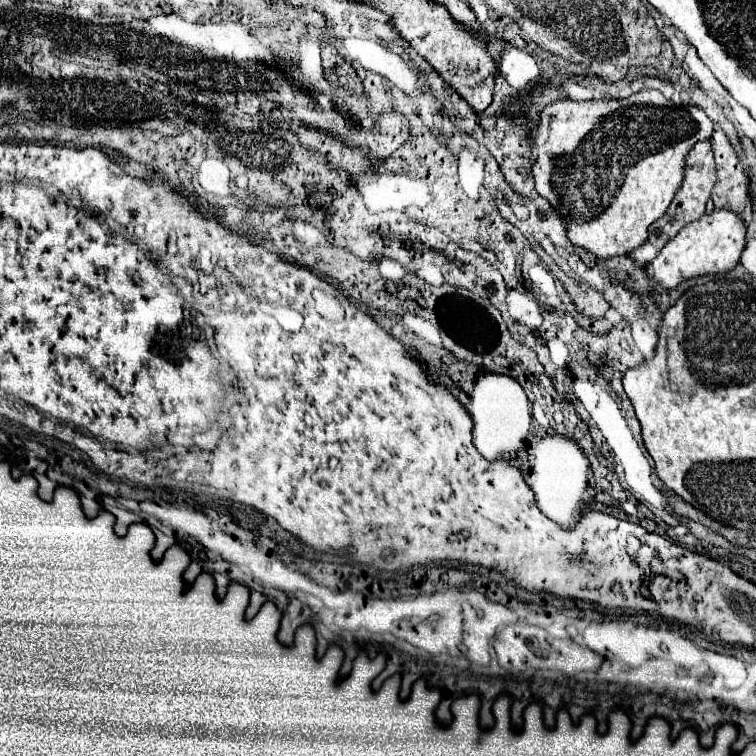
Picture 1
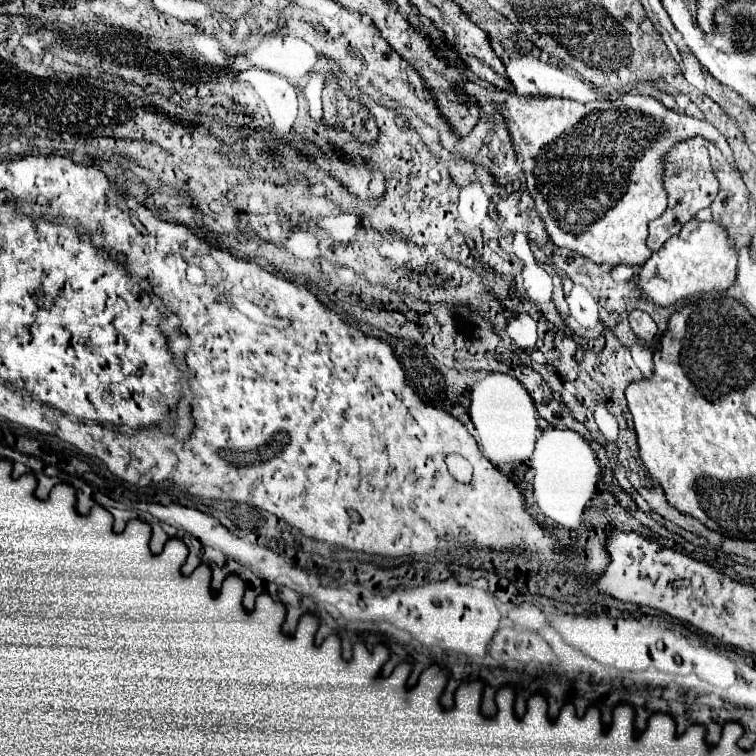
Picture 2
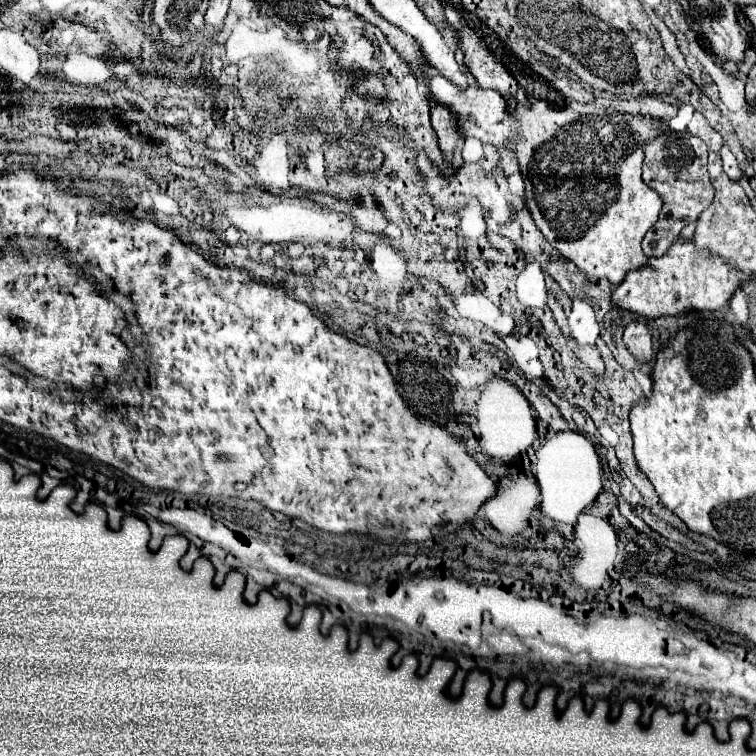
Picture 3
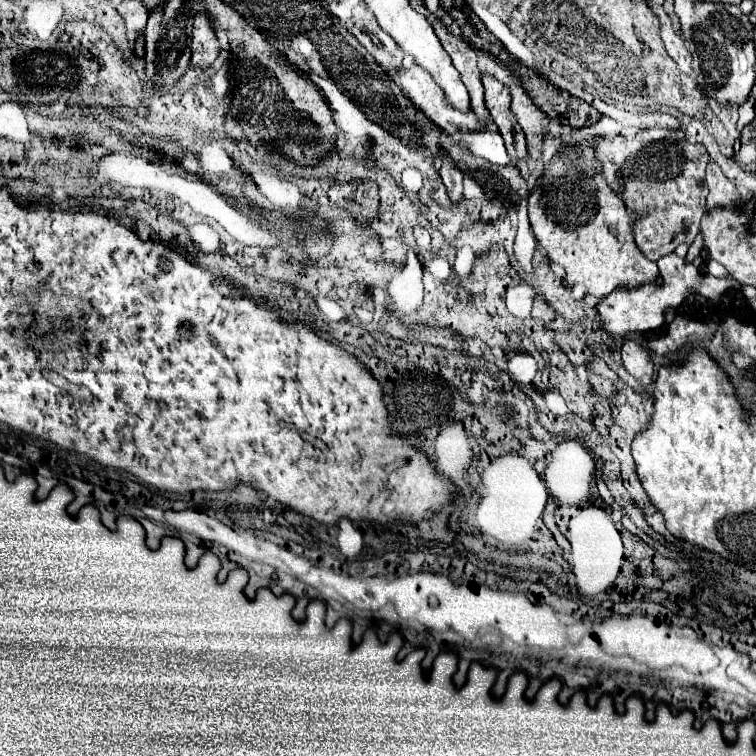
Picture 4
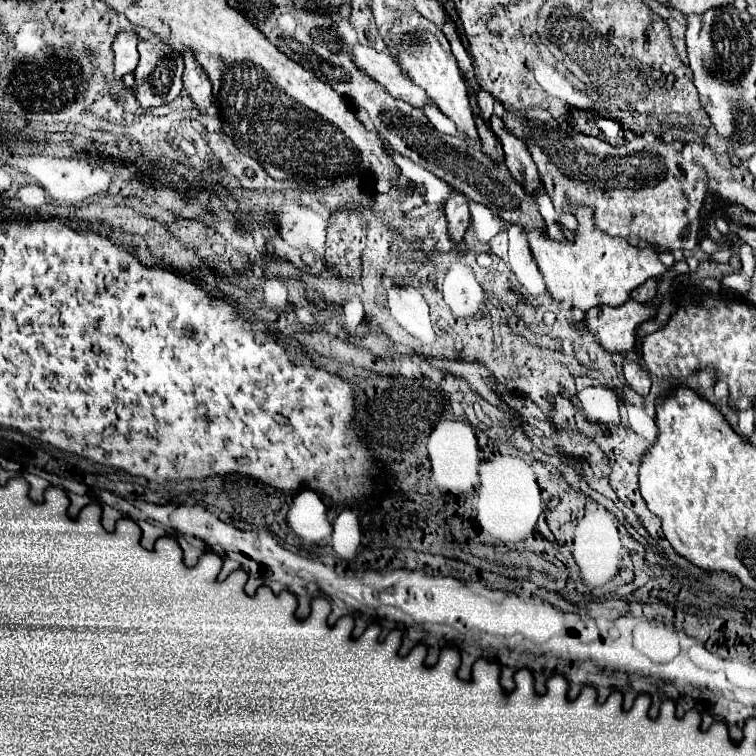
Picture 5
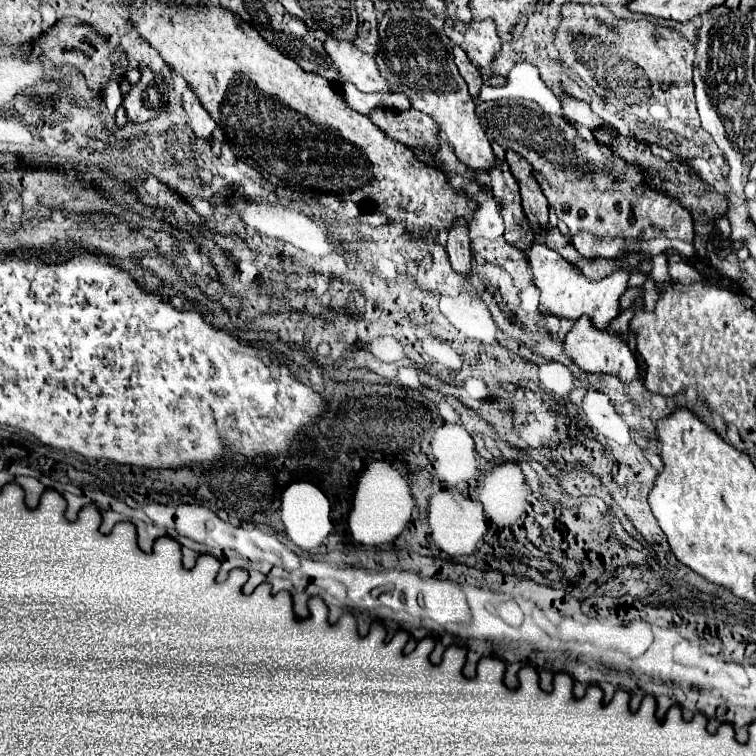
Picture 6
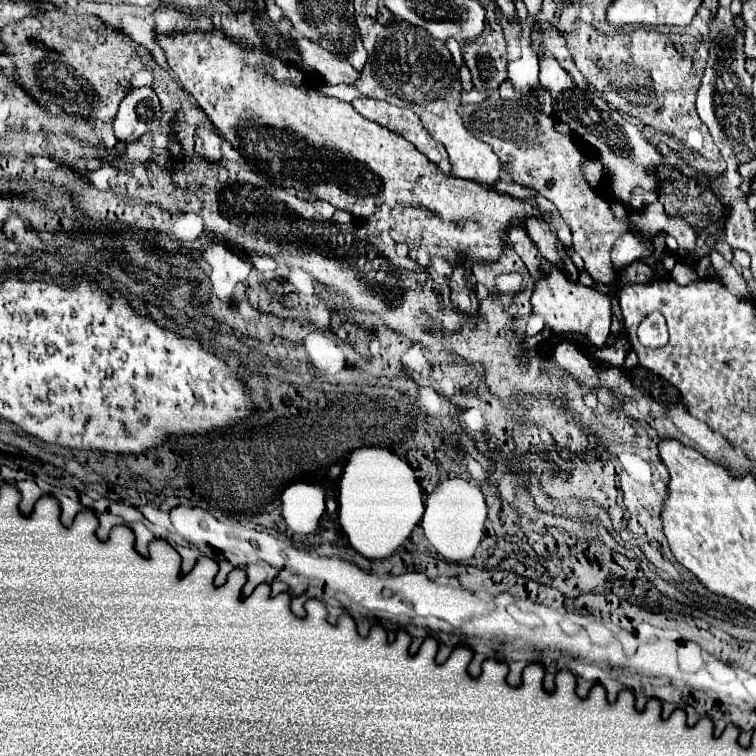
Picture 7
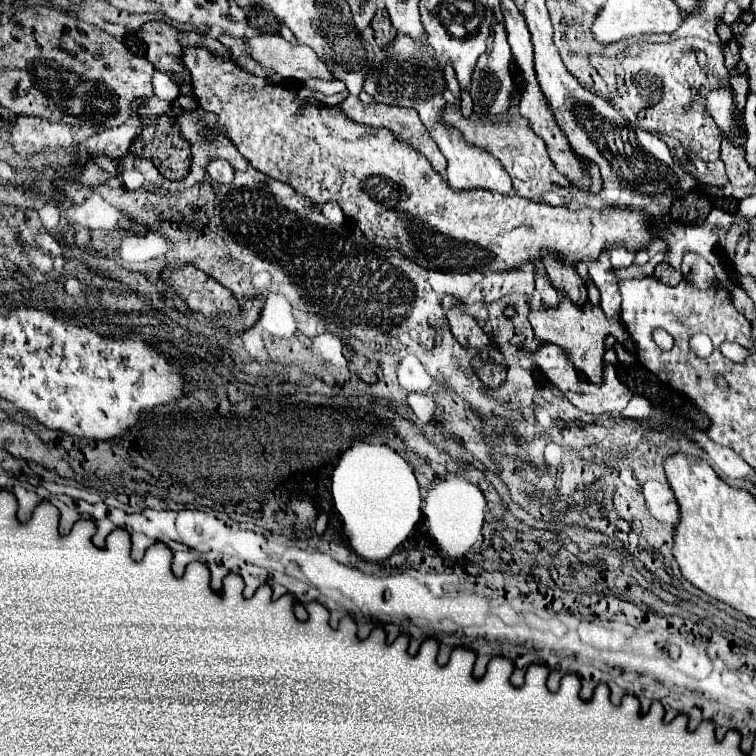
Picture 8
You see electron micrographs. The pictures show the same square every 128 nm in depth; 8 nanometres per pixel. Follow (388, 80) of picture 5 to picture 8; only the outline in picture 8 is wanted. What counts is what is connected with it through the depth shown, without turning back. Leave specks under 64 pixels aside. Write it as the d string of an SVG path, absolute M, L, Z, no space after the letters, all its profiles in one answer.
M250 36L246 48L260 66L276 72L280 78L294 78L298 82L310 76L324 80L332 78L312 48L300 44L290 46L282 36Z

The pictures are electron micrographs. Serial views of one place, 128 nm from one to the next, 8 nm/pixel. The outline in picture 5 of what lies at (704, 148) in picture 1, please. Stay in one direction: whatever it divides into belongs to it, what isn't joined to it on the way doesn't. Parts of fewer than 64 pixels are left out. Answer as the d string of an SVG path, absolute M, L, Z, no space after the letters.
M494 104L494 114L502 118L506 130L516 138L524 140L532 160L538 166L538 176L544 184L544 192L550 196L558 214L574 214L580 206L592 208L592 218L598 230L608 236L620 236L632 246L652 248L656 252L664 250L694 250L698 246L698 220L700 206L708 194L706 174L692 162L684 162L680 150L664 140L650 140L632 132L626 132L626 142L618 148L610 146L600 138L590 138L590 148L586 144L586 134L576 132L570 124L554 124L554 118L542 108L518 110L508 104Z

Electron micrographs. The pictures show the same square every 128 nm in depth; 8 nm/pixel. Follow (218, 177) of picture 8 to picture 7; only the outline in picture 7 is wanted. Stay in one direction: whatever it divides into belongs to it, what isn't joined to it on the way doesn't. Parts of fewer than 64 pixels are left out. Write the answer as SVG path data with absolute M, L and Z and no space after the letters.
M200 128L194 138L196 138L196 148L194 150L200 158L204 158L210 164L216 164L216 162L222 160L222 150L220 150L222 138L218 134L214 134L208 128Z

